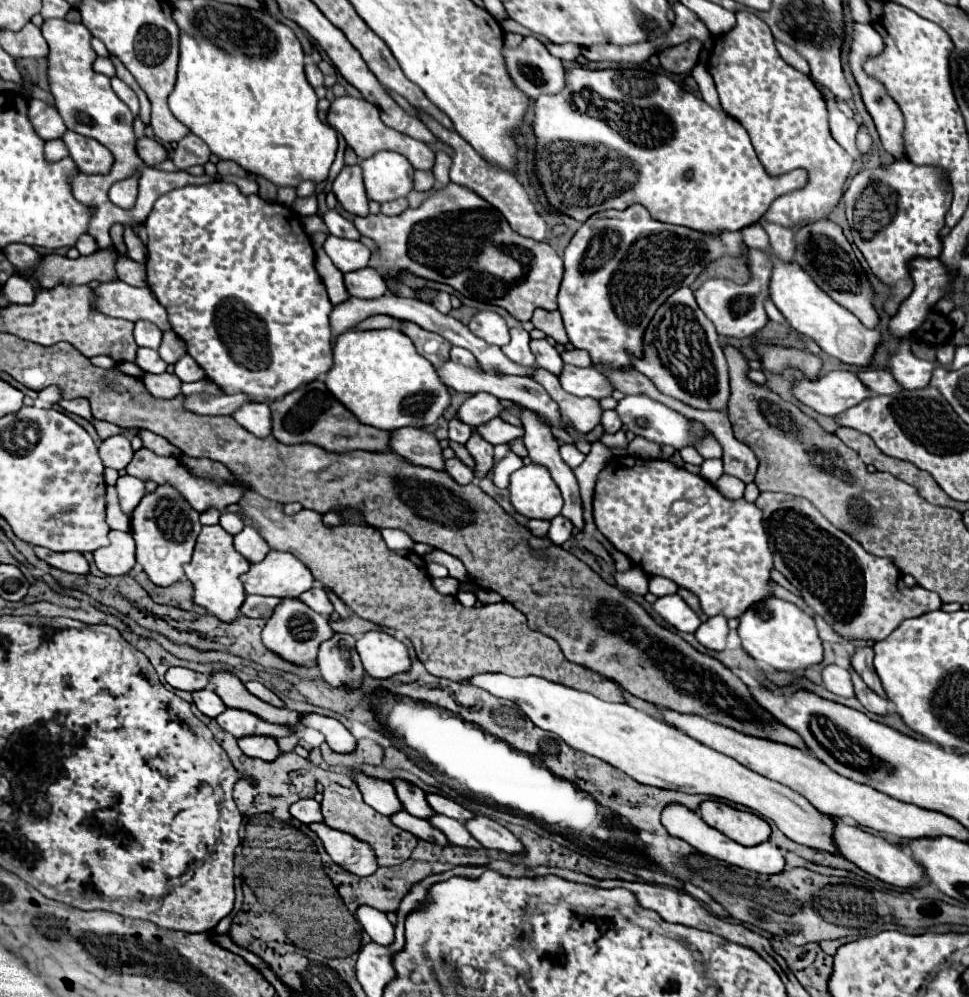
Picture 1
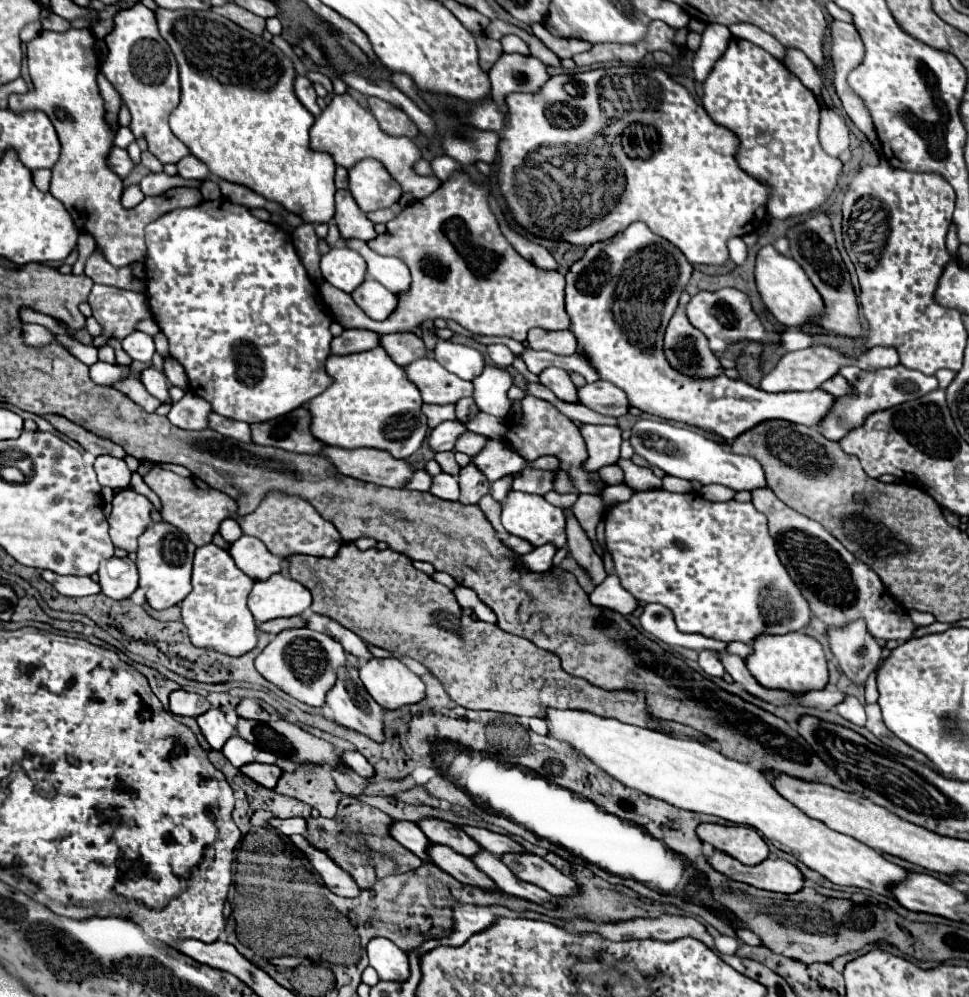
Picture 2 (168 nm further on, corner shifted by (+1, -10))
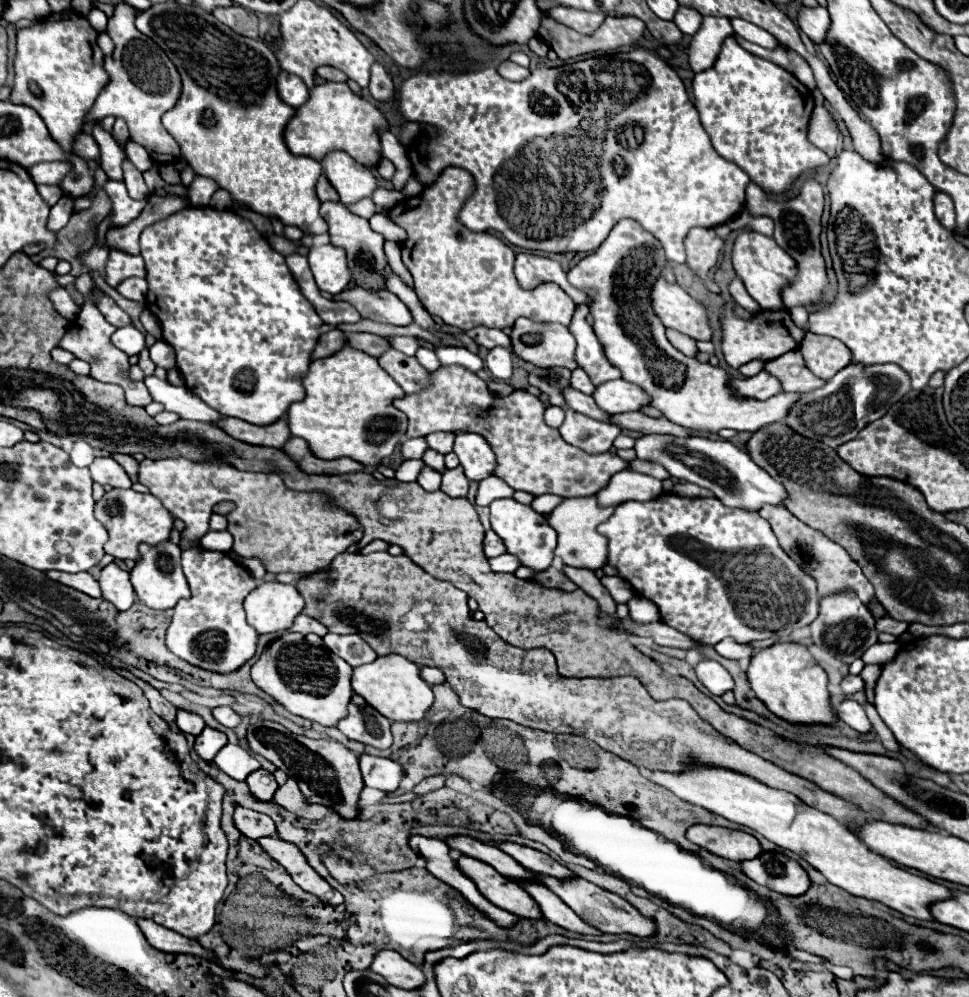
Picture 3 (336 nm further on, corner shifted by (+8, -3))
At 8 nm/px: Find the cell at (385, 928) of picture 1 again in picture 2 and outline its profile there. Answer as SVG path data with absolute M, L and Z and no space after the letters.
M373 937L367 943L367 955L369 955L369 965L379 973L379 979L405 981L409 977L407 955L393 941L383 937Z

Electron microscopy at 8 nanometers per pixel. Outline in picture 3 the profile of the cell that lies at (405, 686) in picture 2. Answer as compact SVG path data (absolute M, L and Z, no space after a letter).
M398 654L380 656L372 664L362 664L360 668L354 668L352 688L390 722L420 722L434 704L432 688L422 680L420 668Z

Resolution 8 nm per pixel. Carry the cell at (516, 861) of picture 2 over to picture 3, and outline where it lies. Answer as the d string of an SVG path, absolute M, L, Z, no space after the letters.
M542 876L540 880L544 886L548 886L556 896L560 896L582 920L586 920L588 924L592 924L594 928L602 930L602 932L610 932L610 934L632 934L638 938L648 938L648 936L656 936L656 924L652 918L642 916L630 902L626 902L622 896L608 892L588 880L556 880L552 876Z

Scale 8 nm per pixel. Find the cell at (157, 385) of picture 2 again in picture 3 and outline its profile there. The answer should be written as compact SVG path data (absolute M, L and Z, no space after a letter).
M148 376L146 380L146 388L150 390L152 398L160 404L164 404L166 410L180 414L180 418L186 420L198 420L198 422L218 422L222 416L208 408L208 404L204 404L196 394L192 396L192 392L188 392L188 388L184 386L172 386L166 380L160 380L156 376Z

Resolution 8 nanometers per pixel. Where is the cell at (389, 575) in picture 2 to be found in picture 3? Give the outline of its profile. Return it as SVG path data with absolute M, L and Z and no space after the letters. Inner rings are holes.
M344 552L334 558L332 570L338 572L336 582L328 582L328 572L316 572L296 584L306 600L304 610L334 634L360 634L378 656L400 654L418 666L440 668L446 674L448 684L460 696L460 702L470 710L544 732L584 736L638 768L682 772L692 760L702 766L732 768L734 772L744 772L754 780L762 780L762 784L768 784L770 788L790 792L804 800L804 804L820 808L820 812L830 814L844 824L862 826L866 822L864 810L828 794L810 780L794 776L744 750L734 740L716 732L688 702L678 698L656 702L634 676L560 676L550 650L520 650L504 642L486 622L472 620L468 596L462 590L430 576L408 556L392 556L388 552L372 552L368 556ZM320 594L324 594L326 600L318 600ZM418 602L430 602L436 618L426 630L412 632L404 628L402 616Z

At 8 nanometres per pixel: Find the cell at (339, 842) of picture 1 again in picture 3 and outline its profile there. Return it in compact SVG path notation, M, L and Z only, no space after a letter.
M268 836L260 838L256 842L272 860L276 860L292 876L292 880L302 890L314 894L320 902L330 904L330 906L338 906L344 902L344 896L340 892L332 890L328 886L328 882L310 868L310 864L306 862L306 858L300 854L300 850L294 844L288 844L284 840L274 840Z

